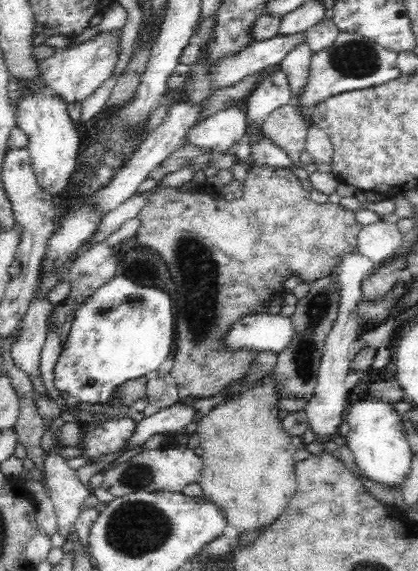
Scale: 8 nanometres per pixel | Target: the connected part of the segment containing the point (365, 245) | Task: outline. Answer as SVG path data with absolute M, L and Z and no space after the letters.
M382 220L362 225L357 234L358 252L370 258L376 266L392 258L399 244L401 232L397 225Z

